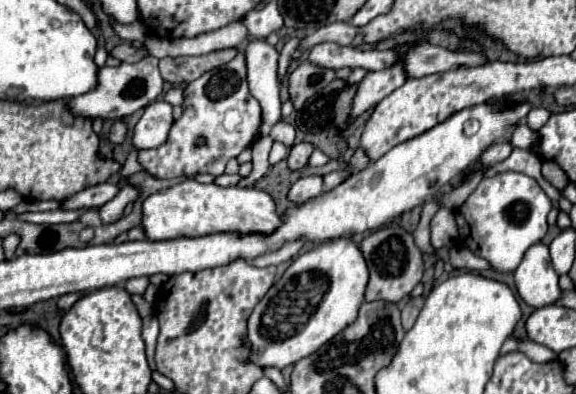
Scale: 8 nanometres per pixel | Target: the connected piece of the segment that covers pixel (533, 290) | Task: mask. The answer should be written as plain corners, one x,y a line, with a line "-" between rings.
536,243
524,253
522,263
514,271
514,281
520,297
532,307
556,303
560,297
558,275
552,267
548,245

